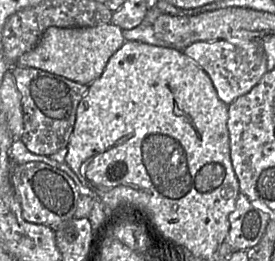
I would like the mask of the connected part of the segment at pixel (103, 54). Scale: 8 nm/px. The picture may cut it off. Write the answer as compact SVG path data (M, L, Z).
M111 23L80 28L49 27L37 45L19 57L16 66L40 69L80 84L90 85L101 76L110 57L125 41L122 28Z

